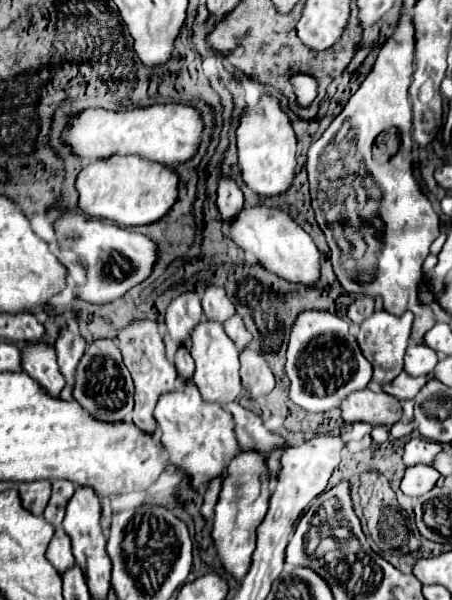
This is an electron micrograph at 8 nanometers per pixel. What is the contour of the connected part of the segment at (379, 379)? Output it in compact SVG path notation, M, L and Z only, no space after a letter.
M377 309L369 319L359 325L357 343L363 351L363 357L373 365L373 379L371 385L387 385L403 371L403 355L409 345L409 327L413 323L413 315L405 313L401 317L389 315L383 309Z

